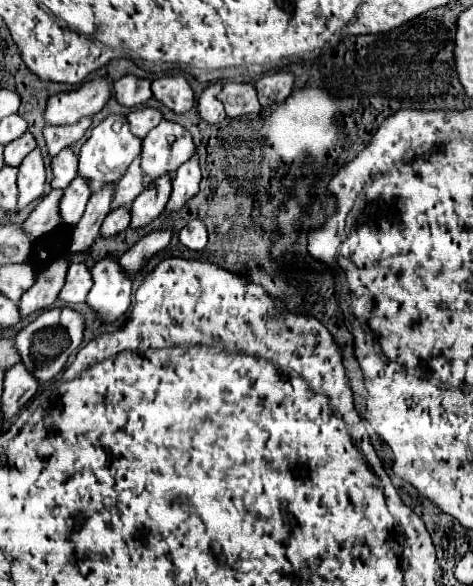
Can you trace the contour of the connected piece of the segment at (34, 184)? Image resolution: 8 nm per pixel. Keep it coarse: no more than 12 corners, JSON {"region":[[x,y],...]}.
{"region":[[31,150],[19,166],[19,202],[43,196],[45,164],[41,150]]}

